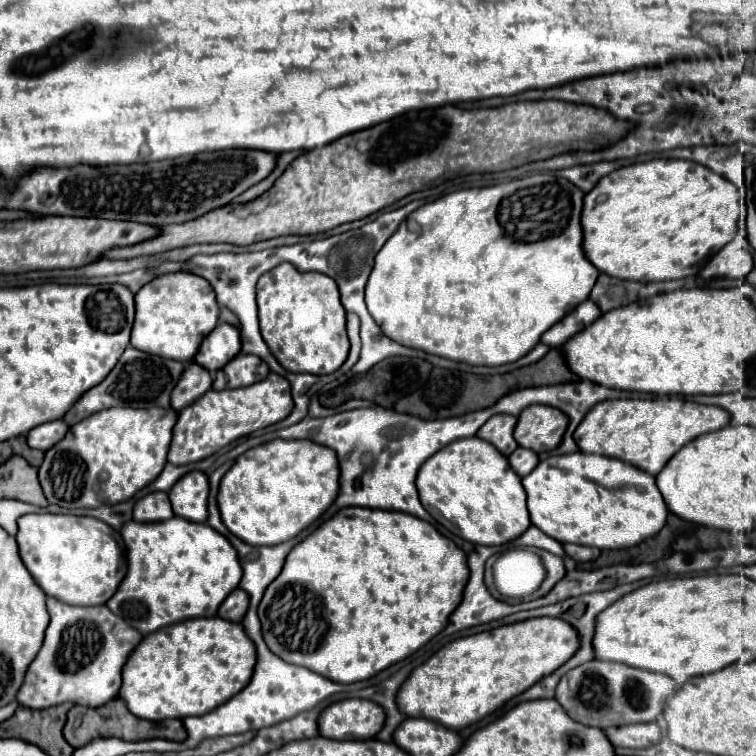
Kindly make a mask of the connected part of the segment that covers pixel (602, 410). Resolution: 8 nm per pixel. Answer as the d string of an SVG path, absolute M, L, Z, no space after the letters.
M609 399L597 403L575 431L575 443L583 453L597 453L627 461L651 475L657 475L665 463L697 435L723 429L731 415L721 407L699 405L683 399Z

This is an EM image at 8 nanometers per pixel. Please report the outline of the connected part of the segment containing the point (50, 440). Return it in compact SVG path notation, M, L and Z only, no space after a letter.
M61 419L59 421L49 421L49 423L39 425L39 427L35 427L35 429L29 431L27 443L33 449L47 451L49 447L53 447L55 443L59 443L65 437L67 429L69 429L69 425L65 421L61 421Z

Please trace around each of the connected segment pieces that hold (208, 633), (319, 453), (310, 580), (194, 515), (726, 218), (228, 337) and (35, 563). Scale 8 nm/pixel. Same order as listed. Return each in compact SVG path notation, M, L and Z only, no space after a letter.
M199 617L181 621L147 635L141 645L131 653L123 667L123 687L119 697L125 699L127 709L133 715L149 721L205 715L221 703L229 701L251 681L255 661L255 643L247 637L241 623L229 623L221 617Z
M273 439L245 451L235 465L225 473L219 487L219 511L227 529L249 545L279 545L293 539L317 517L321 517L339 493L339 463L337 453L313 441L283 441Z
M345 507L337 515L333 515L329 521L325 521L317 531L313 531L307 539L303 539L293 551L287 555L285 567L281 575L267 587L261 605L259 605L259 619L263 625L263 639L267 647L281 657L287 663L307 667L335 683L355 683L365 681L379 671L387 669L389 665L409 657L419 647L423 647L427 641L431 641L437 633L441 633L449 621L449 615L457 609L457 605L463 599L463 589L469 579L469 567L467 567L467 555L447 537L443 537L431 523L413 517L409 513L399 511L383 511L383 509L361 509L361 507Z
M191 471L183 475L169 491L175 515L195 523L205 523L209 517L207 497L209 497L209 483L207 475L201 471Z
M653 159L621 167L583 199L583 249L587 259L611 277L629 281L669 281L697 275L701 267L737 233L739 191L737 185L707 167L685 159Z
M219 323L203 339L203 343L195 355L195 363L205 367L207 371L215 373L225 363L229 363L229 359L237 357L239 351L241 351L241 335L239 335L237 327L233 327L229 323Z
M33 513L19 519L19 555L37 585L69 605L107 603L127 575L121 533L95 517Z

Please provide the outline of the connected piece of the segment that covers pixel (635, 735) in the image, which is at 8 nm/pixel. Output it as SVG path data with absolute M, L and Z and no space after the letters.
M641 723L629 727L609 727L607 731L609 741L615 747L631 747L631 749L645 749L661 739L661 729L657 723Z

